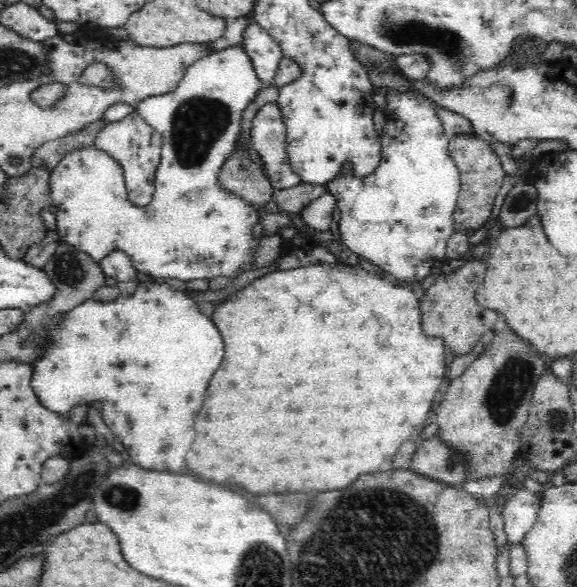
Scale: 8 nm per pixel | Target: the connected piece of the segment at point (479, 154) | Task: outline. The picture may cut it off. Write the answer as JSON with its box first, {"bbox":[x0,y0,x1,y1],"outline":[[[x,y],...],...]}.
{"bbox":[448,134,506,233],"outline":[[[475,134],[453,136],[450,138],[448,146],[449,155],[459,168],[461,182],[459,199],[454,213],[454,224],[456,228],[467,233],[477,231],[489,219],[495,196],[499,193],[503,179],[505,179],[506,173],[502,168],[501,157],[495,154],[488,141]]]}

